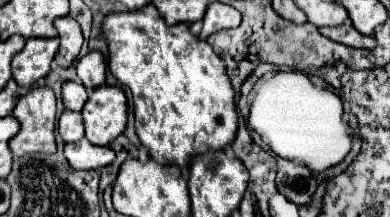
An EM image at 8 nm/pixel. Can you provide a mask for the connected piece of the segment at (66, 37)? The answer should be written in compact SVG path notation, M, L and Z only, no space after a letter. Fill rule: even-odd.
M60 17L54 21L54 27L58 29L60 49L56 53L56 65L58 67L70 67L72 61L78 57L82 47L82 31L80 25L72 17Z

